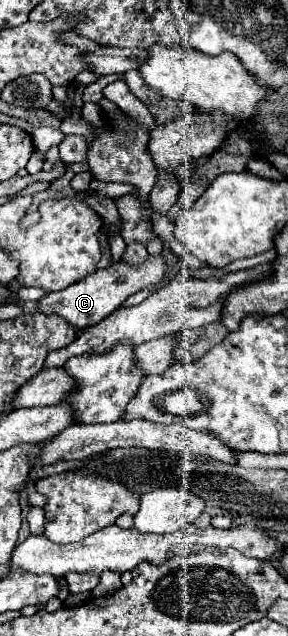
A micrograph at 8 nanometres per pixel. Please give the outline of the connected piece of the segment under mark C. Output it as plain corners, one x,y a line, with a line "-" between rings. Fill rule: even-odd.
161,255
157,257
149,257
143,265
139,267
131,267
127,263
111,263
105,269
97,269
95,273
87,275
85,279
69,285
63,291
55,291
55,293
47,293
37,301
37,311
39,313
57,313
59,317
63,317
69,325
73,325
77,331
97,325
101,319
105,319
107,315
111,315
113,311
117,311
125,299
153,283
159,283
163,279
165,273
165,261

